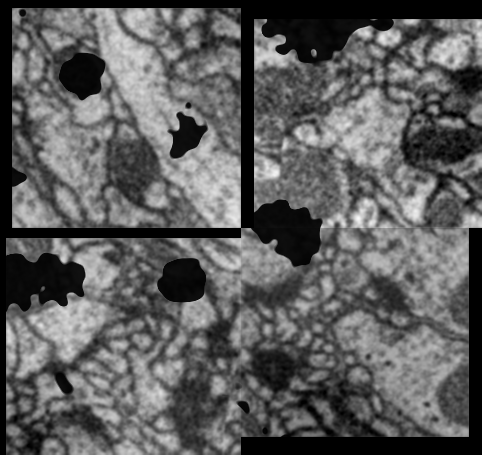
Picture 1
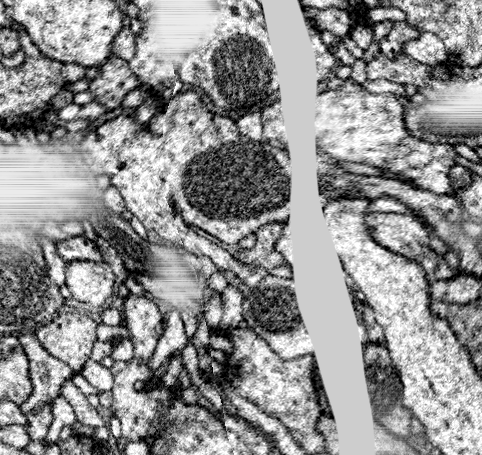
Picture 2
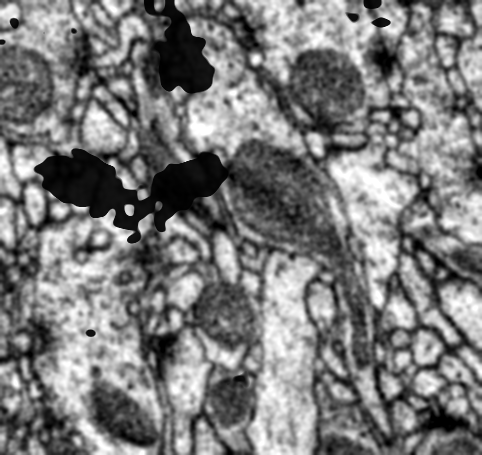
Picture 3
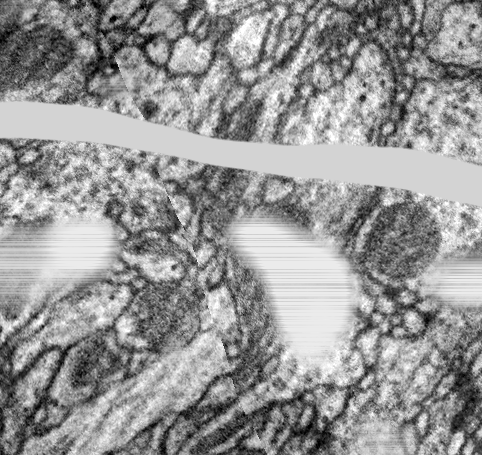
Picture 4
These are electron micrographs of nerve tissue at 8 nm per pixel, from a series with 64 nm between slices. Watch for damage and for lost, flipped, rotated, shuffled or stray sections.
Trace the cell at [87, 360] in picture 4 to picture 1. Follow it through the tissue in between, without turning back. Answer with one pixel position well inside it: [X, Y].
[131, 166]

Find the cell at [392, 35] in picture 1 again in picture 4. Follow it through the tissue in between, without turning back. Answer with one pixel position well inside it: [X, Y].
[415, 323]

